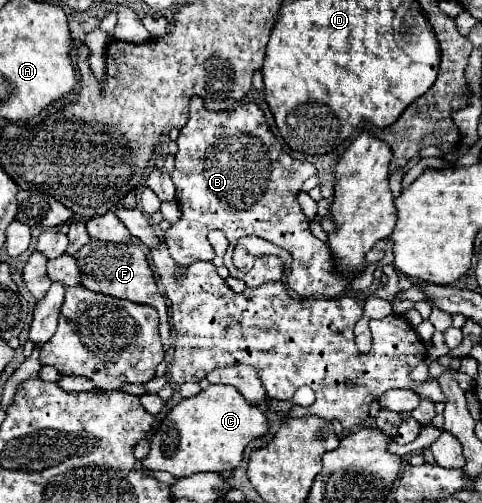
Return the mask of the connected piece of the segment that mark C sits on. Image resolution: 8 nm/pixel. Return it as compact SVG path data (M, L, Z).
M210 385L190 399L182 399L152 435L152 447L144 459L144 469L168 471L176 479L194 473L234 471L250 441L268 433L268 417L260 405L248 403L232 385Z

